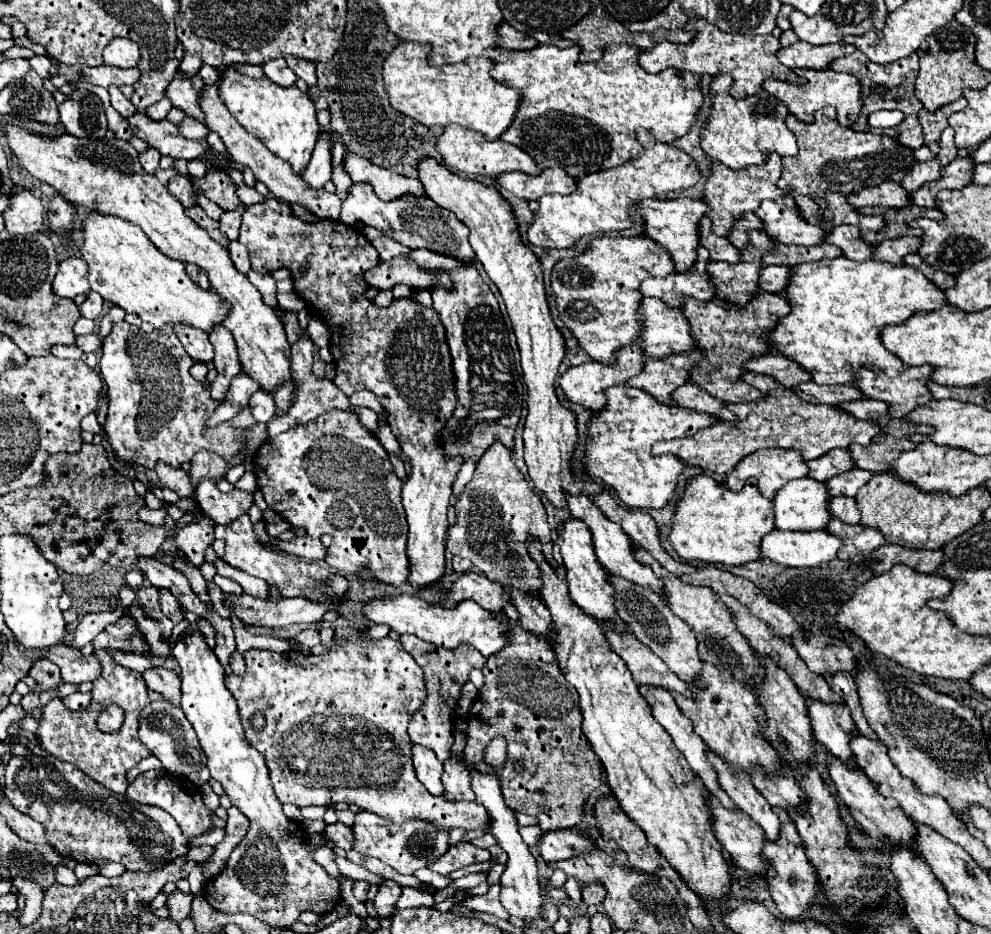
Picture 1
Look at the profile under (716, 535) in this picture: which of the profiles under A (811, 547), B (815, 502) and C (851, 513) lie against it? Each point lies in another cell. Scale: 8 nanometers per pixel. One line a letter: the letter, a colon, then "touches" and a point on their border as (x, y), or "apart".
A: touches (762, 539)
B: touches (774, 514)
C: apart

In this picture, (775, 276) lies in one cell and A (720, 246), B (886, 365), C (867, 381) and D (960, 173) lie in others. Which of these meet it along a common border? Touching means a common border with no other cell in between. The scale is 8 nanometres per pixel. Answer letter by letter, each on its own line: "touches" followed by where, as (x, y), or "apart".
A: apart
B: touches (788, 283)
C: apart
D: apart

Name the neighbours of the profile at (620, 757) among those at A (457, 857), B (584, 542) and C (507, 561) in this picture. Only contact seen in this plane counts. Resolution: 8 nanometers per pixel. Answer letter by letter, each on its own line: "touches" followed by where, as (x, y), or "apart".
A: apart
B: touches (576, 603)
C: touches (535, 561)

